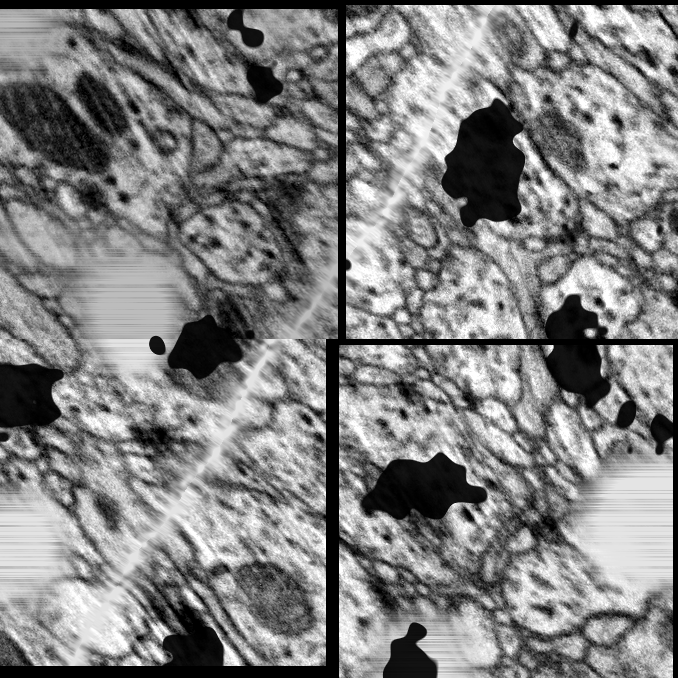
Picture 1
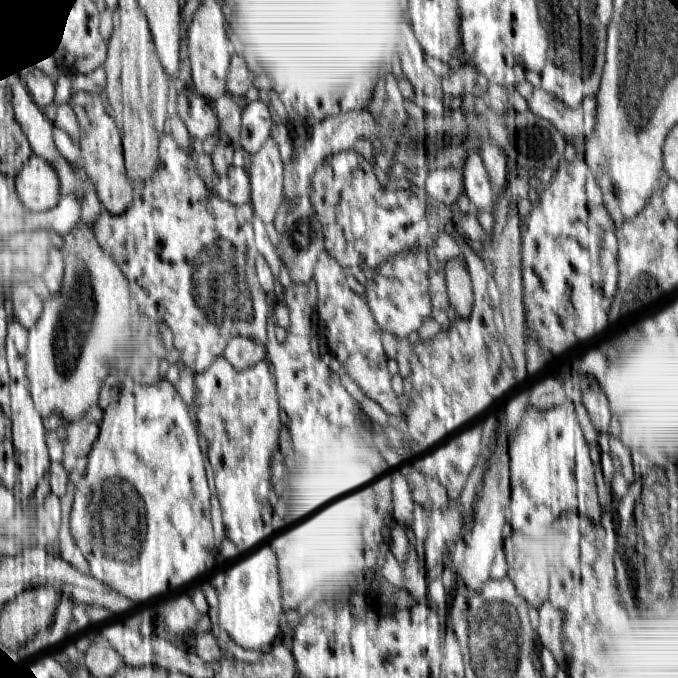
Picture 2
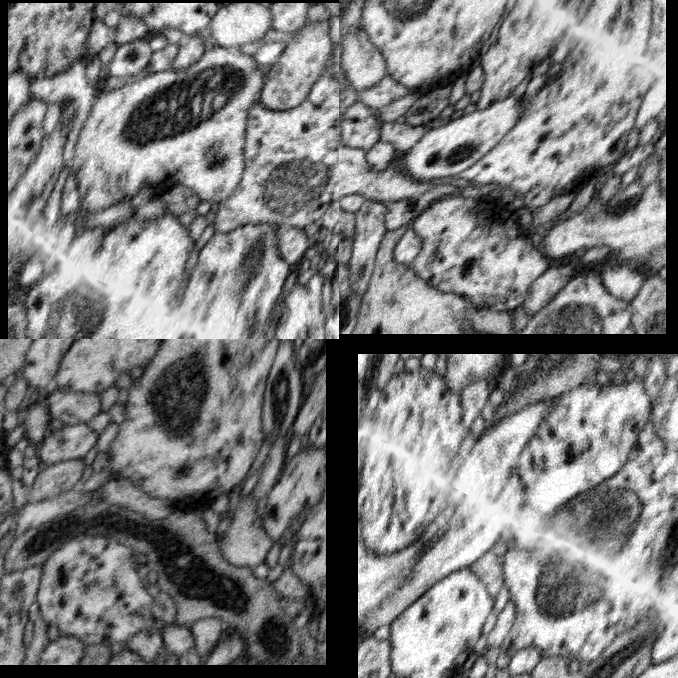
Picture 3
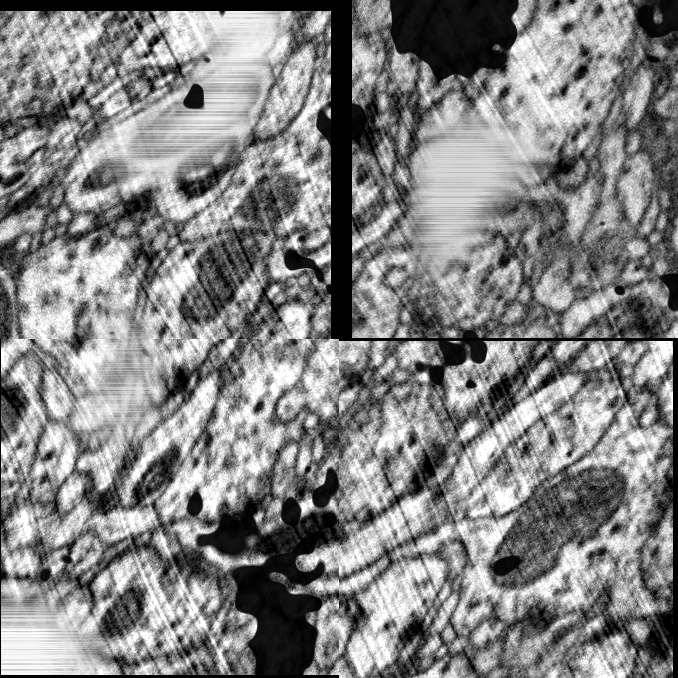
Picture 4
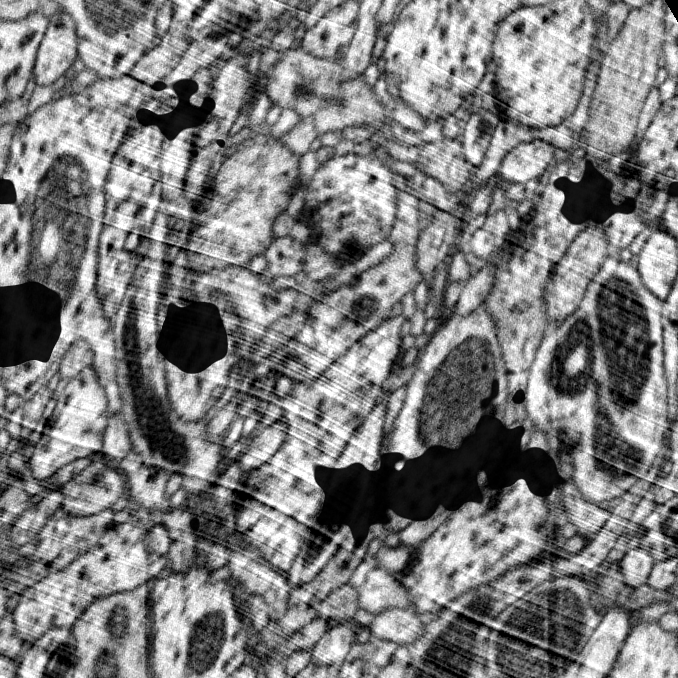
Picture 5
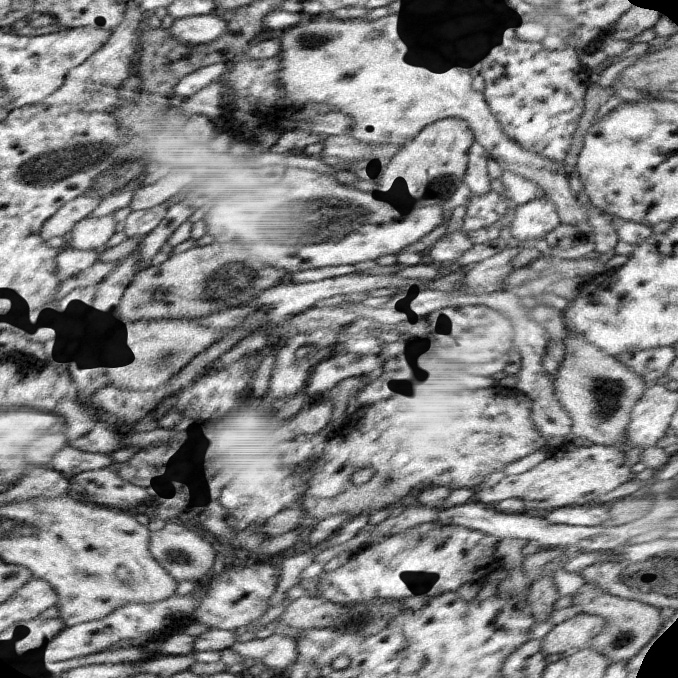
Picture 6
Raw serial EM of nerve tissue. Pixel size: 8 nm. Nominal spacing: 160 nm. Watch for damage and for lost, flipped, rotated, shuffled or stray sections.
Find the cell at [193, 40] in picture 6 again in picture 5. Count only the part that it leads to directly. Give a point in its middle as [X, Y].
[636, 562]

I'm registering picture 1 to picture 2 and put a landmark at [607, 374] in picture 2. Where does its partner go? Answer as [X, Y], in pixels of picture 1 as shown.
[604, 206]

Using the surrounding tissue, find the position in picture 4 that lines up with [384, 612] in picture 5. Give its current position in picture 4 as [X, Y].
[94, 421]

